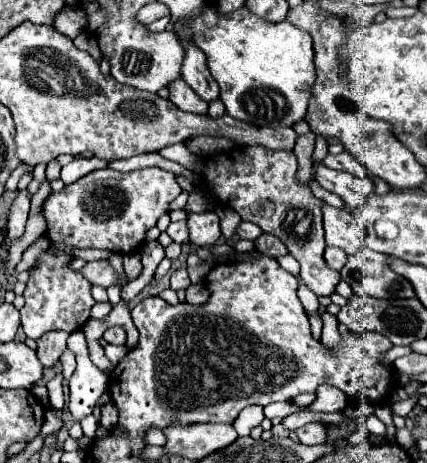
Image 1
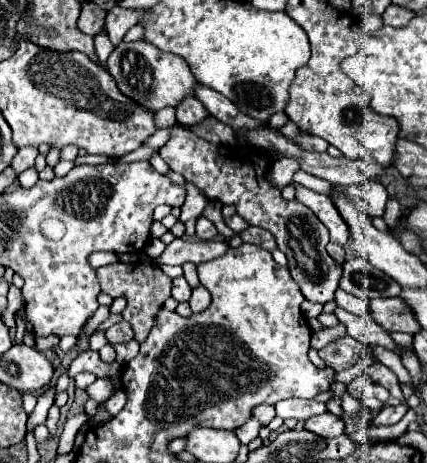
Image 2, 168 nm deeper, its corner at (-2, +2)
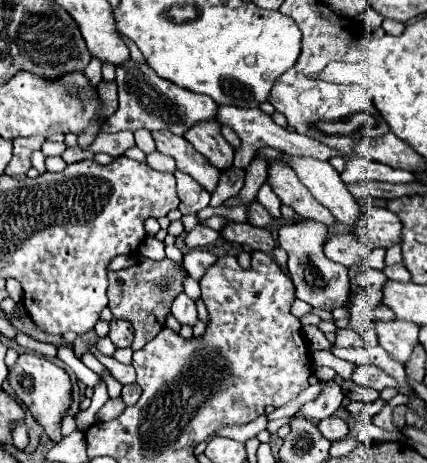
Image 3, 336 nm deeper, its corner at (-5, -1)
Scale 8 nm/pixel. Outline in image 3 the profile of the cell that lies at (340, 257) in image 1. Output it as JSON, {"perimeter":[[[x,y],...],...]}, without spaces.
{"perimeter":[[[346,233],[346,235],[334,235],[326,241],[324,245],[324,253],[328,259],[350,267],[354,263],[360,263],[368,257],[370,247],[366,243],[362,243],[360,239],[356,239],[356,235]]]}

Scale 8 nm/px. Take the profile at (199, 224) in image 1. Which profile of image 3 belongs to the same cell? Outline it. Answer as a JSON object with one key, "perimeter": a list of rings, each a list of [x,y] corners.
{"perimeter":[[[196,225],[188,235],[186,235],[186,245],[188,249],[196,249],[196,247],[204,247],[214,243],[220,237],[218,231],[206,227],[206,225]]]}

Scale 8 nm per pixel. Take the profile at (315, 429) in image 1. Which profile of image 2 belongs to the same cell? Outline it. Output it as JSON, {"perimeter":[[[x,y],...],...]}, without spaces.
{"perimeter":[[[325,412],[325,414],[319,414],[319,416],[313,416],[305,422],[305,428],[317,436],[323,436],[323,438],[335,438],[335,436],[341,436],[343,430],[345,430],[345,424],[339,416],[331,414],[331,412]]]}

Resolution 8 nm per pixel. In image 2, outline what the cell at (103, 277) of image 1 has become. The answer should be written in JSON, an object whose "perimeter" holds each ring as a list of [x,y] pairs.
{"perimeter":[[[117,262],[117,264],[111,264],[111,266],[99,268],[97,276],[99,276],[99,282],[101,282],[101,290],[105,294],[109,294],[111,298],[123,296],[127,300],[127,306],[121,312],[121,316],[123,316],[123,320],[127,320],[133,326],[135,340],[143,342],[147,338],[149,330],[153,328],[155,316],[161,310],[163,302],[171,296],[171,278],[167,274],[163,274],[155,264],[147,264],[147,262],[141,262],[139,266]]]}

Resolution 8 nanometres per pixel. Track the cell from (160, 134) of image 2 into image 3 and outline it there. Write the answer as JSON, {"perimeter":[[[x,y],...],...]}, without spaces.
{"perimeter":[[[158,151],[150,153],[146,163],[148,163],[152,169],[156,169],[156,171],[166,171],[166,173],[174,173],[174,171],[176,171],[174,159],[172,159],[172,157],[166,157],[166,155],[158,153]]]}

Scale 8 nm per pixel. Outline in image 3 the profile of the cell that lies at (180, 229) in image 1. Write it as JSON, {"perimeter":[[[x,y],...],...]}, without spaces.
{"perimeter":[[[176,171],[174,177],[178,181],[178,197],[180,197],[180,207],[178,209],[182,211],[182,215],[198,213],[200,209],[208,207],[210,193],[202,185],[198,185],[190,175],[180,173],[180,171]]]}

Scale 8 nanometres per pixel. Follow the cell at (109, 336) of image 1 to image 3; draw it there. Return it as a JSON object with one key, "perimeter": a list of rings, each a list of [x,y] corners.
{"perimeter":[[[112,321],[110,323],[110,333],[108,333],[110,341],[116,345],[116,347],[130,347],[132,345],[132,339],[134,339],[134,329],[132,329],[132,323],[128,321]]]}

